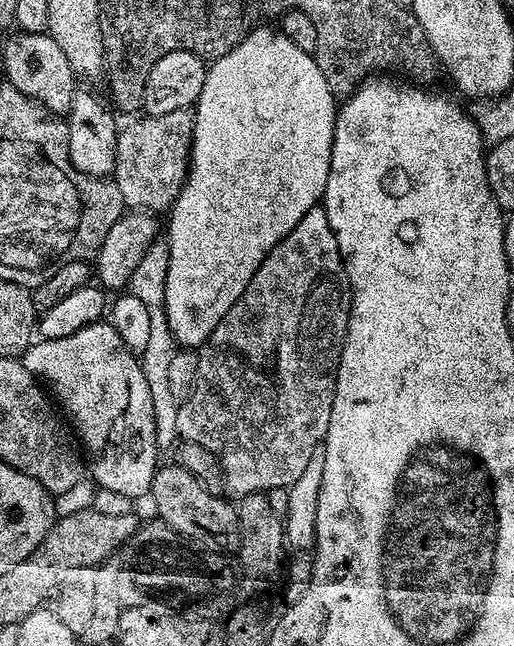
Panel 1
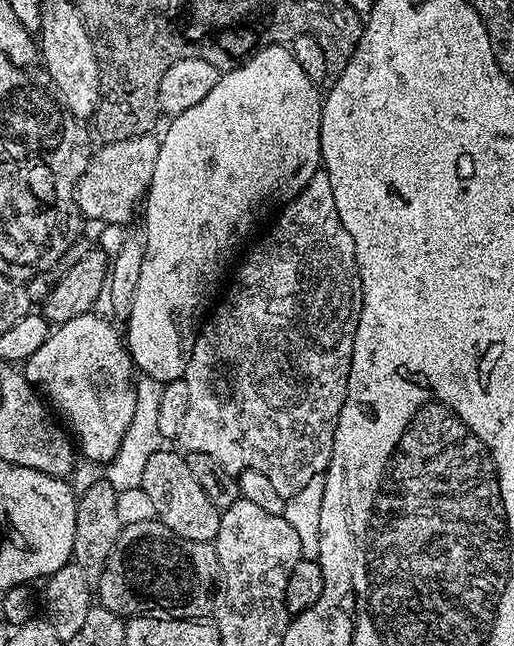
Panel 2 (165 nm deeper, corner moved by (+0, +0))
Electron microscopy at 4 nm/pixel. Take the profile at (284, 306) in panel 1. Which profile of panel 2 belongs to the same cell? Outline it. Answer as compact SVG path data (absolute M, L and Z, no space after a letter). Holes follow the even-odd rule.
M323 170L316 172L314 178L310 178L308 185L299 194L279 209L279 214L280 217L273 222L272 229L257 242L256 249L241 262L240 269L237 270L236 277L233 278L232 285L224 296L224 301L211 309L210 315L199 329L183 376L186 390L190 390L190 406L186 409L186 419L182 422L178 444L181 444L179 447L185 453L210 454L210 458L214 458L214 462L218 462L218 466L222 466L227 472L239 474L249 471L266 474L274 490L278 490L280 496L287 498L298 494L298 490L302 490L302 486L306 486L310 478L323 476L328 470L328 463L334 450L334 434L338 418L348 393L354 334L358 330L358 318L364 305L364 287L356 265L354 238L346 230L346 226L342 226L342 218L338 218L338 206L334 206L334 189L330 187L327 172Z

